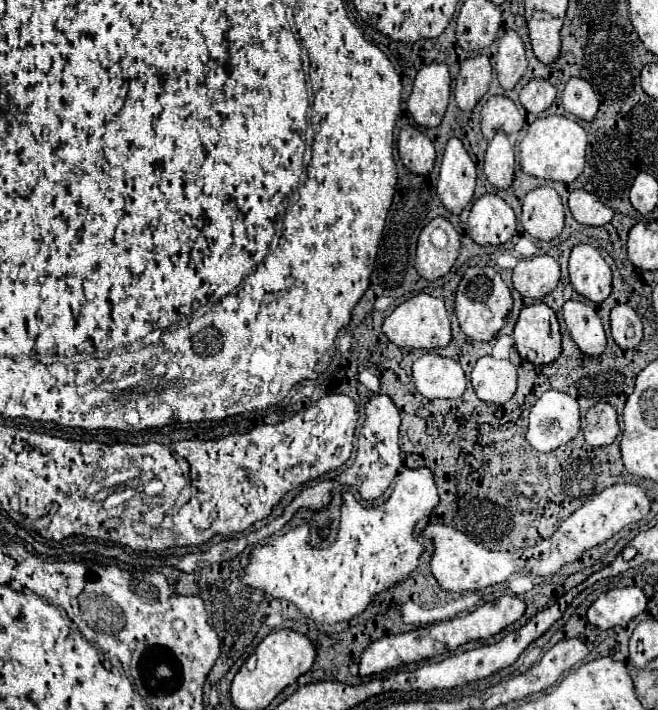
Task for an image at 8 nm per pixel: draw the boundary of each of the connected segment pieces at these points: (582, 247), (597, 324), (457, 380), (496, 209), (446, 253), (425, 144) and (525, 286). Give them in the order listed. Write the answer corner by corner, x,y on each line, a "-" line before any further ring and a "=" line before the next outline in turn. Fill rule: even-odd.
578,244
570,252
570,282
574,290
600,304
604,302
610,292
612,292
612,270
602,258
602,254
588,246
588,244
=
568,300
562,306
562,314
576,346
588,356
600,356
606,348
606,334
596,310
584,302
=
426,352
412,366
412,380
416,390
434,398
460,398
466,390
466,374
458,362
438,354
=
484,194
472,204
468,228
476,244
506,244
516,232
516,214
500,196
=
442,216
434,218
418,236
416,272
426,280
438,280
450,272
460,252
456,228
=
404,126
398,136
398,152
402,164
418,176
428,176
434,168
434,144
414,126
=
534,256
518,260
512,276
514,288
532,300
548,296
560,280
560,266
552,256

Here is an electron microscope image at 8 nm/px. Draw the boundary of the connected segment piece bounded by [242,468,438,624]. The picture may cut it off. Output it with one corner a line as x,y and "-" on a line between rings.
428,468
404,470
398,476
398,482
394,486
390,500
378,508
362,508
362,504
358,504
352,494
344,496
340,532
338,532
336,542
330,548
326,550
310,548
308,546
308,526
298,526
286,532
284,536
270,538
270,542
264,546
256,546
250,554
250,564
244,570
242,582
252,588
264,590
268,596
296,604
308,618
316,622
334,624
334,622
350,620
352,616
366,610
372,604
376,594
394,586
400,580
406,580
408,572
412,572
418,566
422,544
414,536
414,526
424,516
428,516
436,504
438,504
438,492
436,492
432,472

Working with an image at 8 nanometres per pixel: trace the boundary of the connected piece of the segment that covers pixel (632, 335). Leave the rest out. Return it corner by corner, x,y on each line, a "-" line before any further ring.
620,304
612,310
610,332
612,332
614,342
622,350
636,348
642,342
642,322
640,322
638,314
626,304

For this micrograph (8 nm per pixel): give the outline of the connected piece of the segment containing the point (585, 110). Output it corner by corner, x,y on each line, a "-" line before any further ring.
570,78
562,92
562,104
566,112
580,120
594,120
598,112
598,98
594,88
582,78

